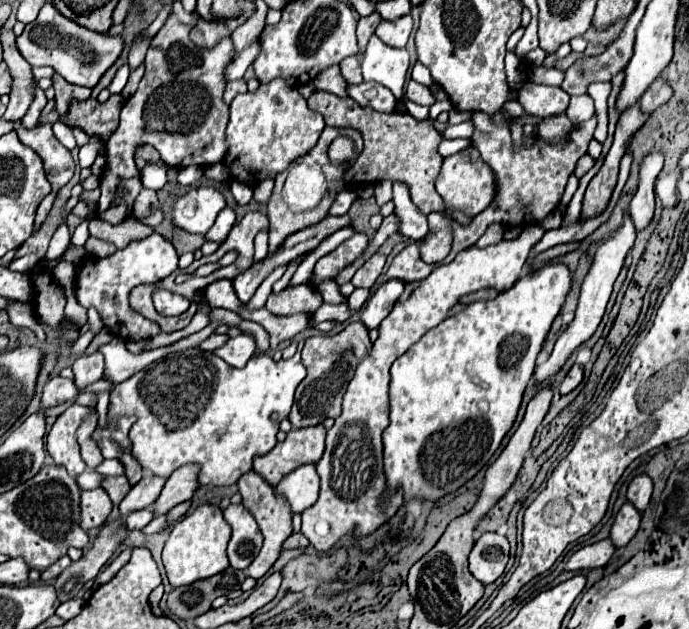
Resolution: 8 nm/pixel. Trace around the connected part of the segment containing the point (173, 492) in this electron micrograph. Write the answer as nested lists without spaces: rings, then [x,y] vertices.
[[[186,465],[168,477],[160,497],[156,499],[156,503],[152,507],[158,515],[166,515],[178,503],[190,501],[194,497],[194,493],[198,491],[198,487],[200,487],[198,465]]]

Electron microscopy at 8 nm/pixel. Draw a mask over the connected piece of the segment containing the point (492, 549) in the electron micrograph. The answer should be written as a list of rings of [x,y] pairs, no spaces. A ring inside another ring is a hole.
[[[484,533],[470,551],[470,573],[482,583],[494,583],[508,563],[508,539],[498,533]]]

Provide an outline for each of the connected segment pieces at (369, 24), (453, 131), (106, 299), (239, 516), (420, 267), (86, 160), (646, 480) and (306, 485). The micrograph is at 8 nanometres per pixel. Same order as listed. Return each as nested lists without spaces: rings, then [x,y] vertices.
[[[374,13],[374,15],[370,15],[370,17],[362,17],[362,19],[358,21],[358,31],[356,31],[356,35],[358,35],[358,47],[360,47],[358,57],[362,57],[362,53],[364,53],[364,49],[366,49],[366,43],[368,43],[368,39],[374,35],[378,23],[380,23],[380,15],[378,15],[378,13]]]
[[[470,121],[466,123],[460,123],[460,125],[452,125],[452,127],[446,127],[444,131],[440,131],[444,139],[470,139],[472,133],[474,133],[474,127]]]
[[[152,233],[142,241],[130,243],[126,249],[116,251],[106,259],[86,257],[76,279],[76,299],[82,307],[94,307],[102,317],[104,325],[118,337],[126,341],[150,339],[160,333],[160,327],[154,321],[144,319],[138,311],[134,311],[128,303],[128,295],[138,285],[156,285],[160,279],[178,269],[178,255],[170,241],[162,235]]]
[[[240,503],[230,505],[224,511],[224,519],[232,527],[232,537],[228,543],[228,559],[234,569],[246,569],[262,547],[262,533],[252,517],[252,513]]]
[[[418,241],[408,245],[404,251],[400,251],[392,265],[388,267],[386,275],[380,279],[380,285],[386,283],[386,281],[392,281],[392,279],[400,279],[404,283],[414,283],[414,281],[420,281],[424,277],[428,277],[432,273],[432,269],[436,265],[428,265],[420,259],[420,253],[418,253]]]
[[[90,137],[90,143],[84,145],[84,147],[80,147],[78,157],[80,157],[80,167],[82,167],[82,169],[92,167],[92,163],[94,163],[100,147],[102,147],[102,141],[98,141],[96,137]]]
[[[638,475],[634,477],[634,481],[628,485],[628,493],[626,493],[626,501],[630,505],[634,505],[634,509],[638,509],[640,513],[644,513],[644,509],[648,507],[652,495],[652,481],[648,475]]]
[[[314,463],[300,465],[276,485],[276,491],[288,499],[294,513],[302,513],[318,499],[316,465]]]

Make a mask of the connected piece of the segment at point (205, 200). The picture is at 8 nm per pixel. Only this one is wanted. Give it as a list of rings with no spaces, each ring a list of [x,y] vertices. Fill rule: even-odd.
[[[194,187],[172,203],[172,225],[196,235],[206,235],[218,213],[226,207],[224,195],[214,187]]]

